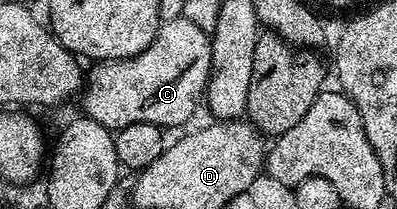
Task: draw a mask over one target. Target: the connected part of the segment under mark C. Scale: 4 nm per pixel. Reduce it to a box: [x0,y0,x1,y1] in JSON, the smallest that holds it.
[82,17,212,130]

